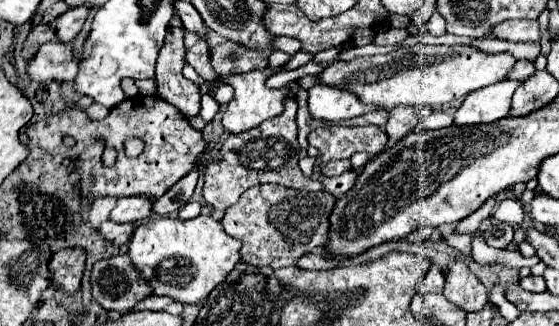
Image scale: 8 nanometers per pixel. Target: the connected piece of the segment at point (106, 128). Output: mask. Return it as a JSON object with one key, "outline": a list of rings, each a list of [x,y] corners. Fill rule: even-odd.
{"outline":[[[157,95],[125,99],[123,103],[113,107],[111,113],[101,121],[91,121],[85,111],[77,107],[67,107],[45,121],[29,125],[25,135],[31,147],[39,147],[53,157],[61,155],[65,161],[69,161],[71,167],[79,171],[81,197],[91,201],[99,197],[135,195],[145,195],[151,197],[151,201],[157,201],[173,183],[177,183],[185,173],[193,169],[199,153],[207,149],[207,141],[199,131],[189,125],[189,119]],[[61,135],[71,135],[75,139],[75,147],[67,149],[61,143]],[[133,137],[139,137],[145,143],[145,149],[139,157],[129,159],[125,155],[125,143]],[[105,147],[113,147],[117,151],[117,163],[113,167],[101,165],[101,155]]]}

